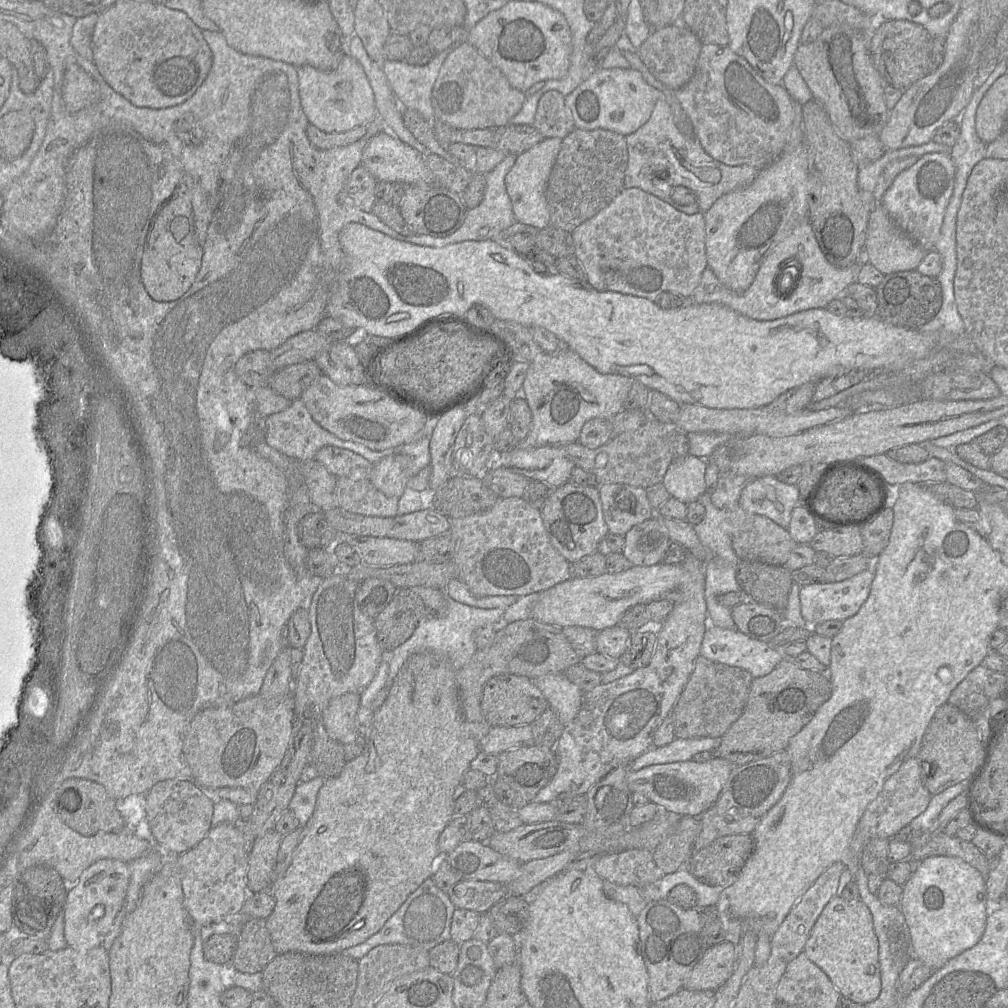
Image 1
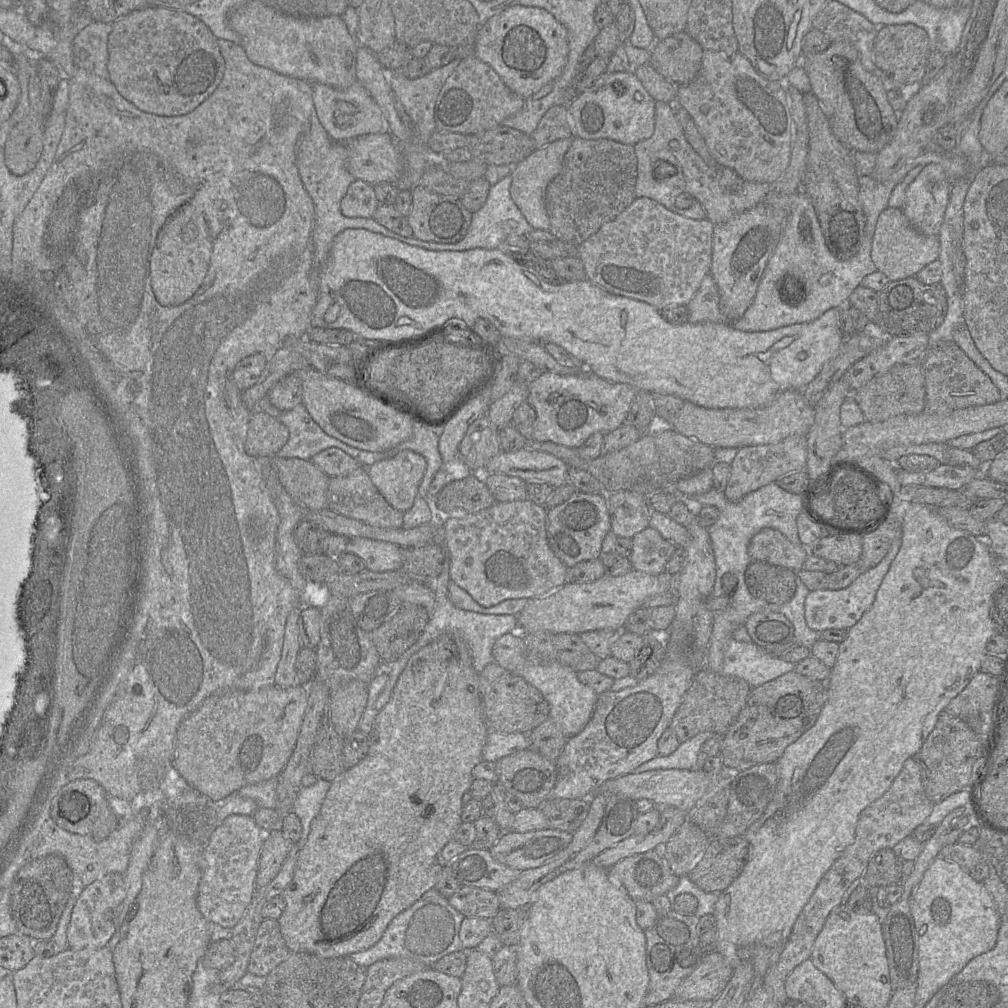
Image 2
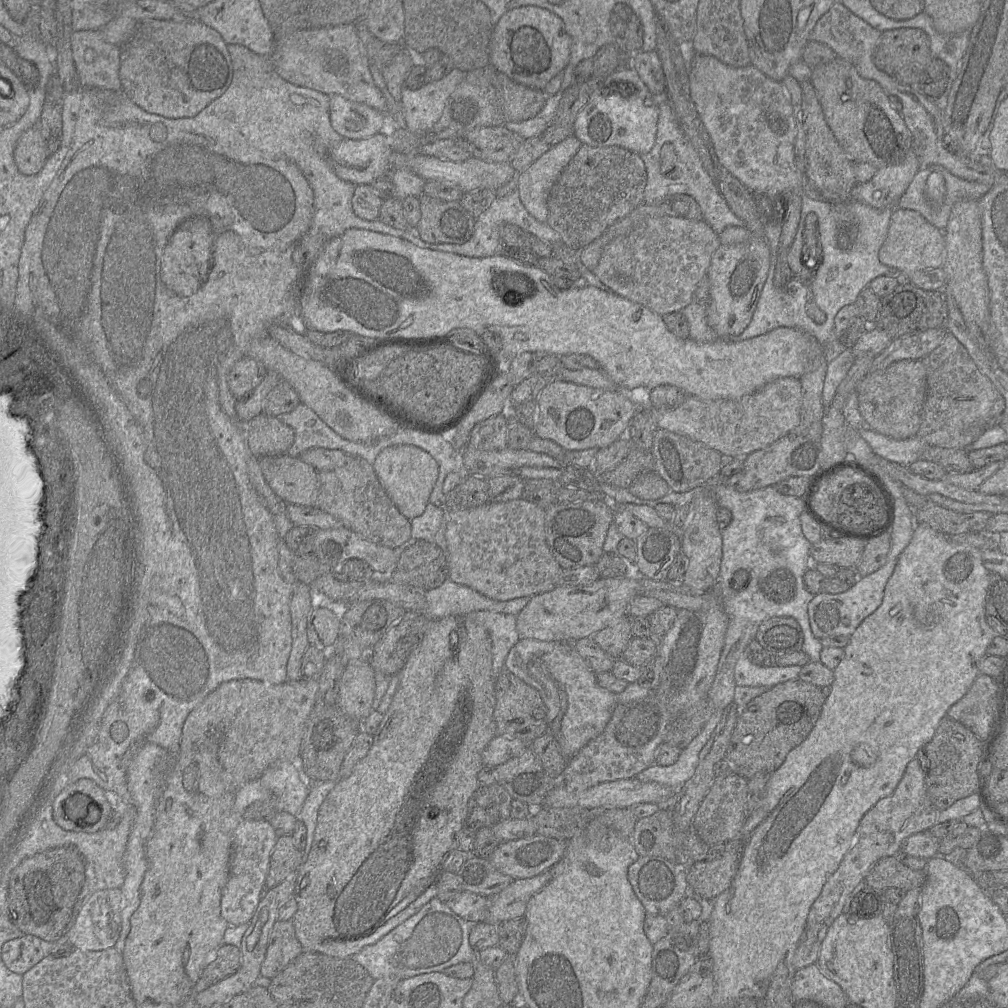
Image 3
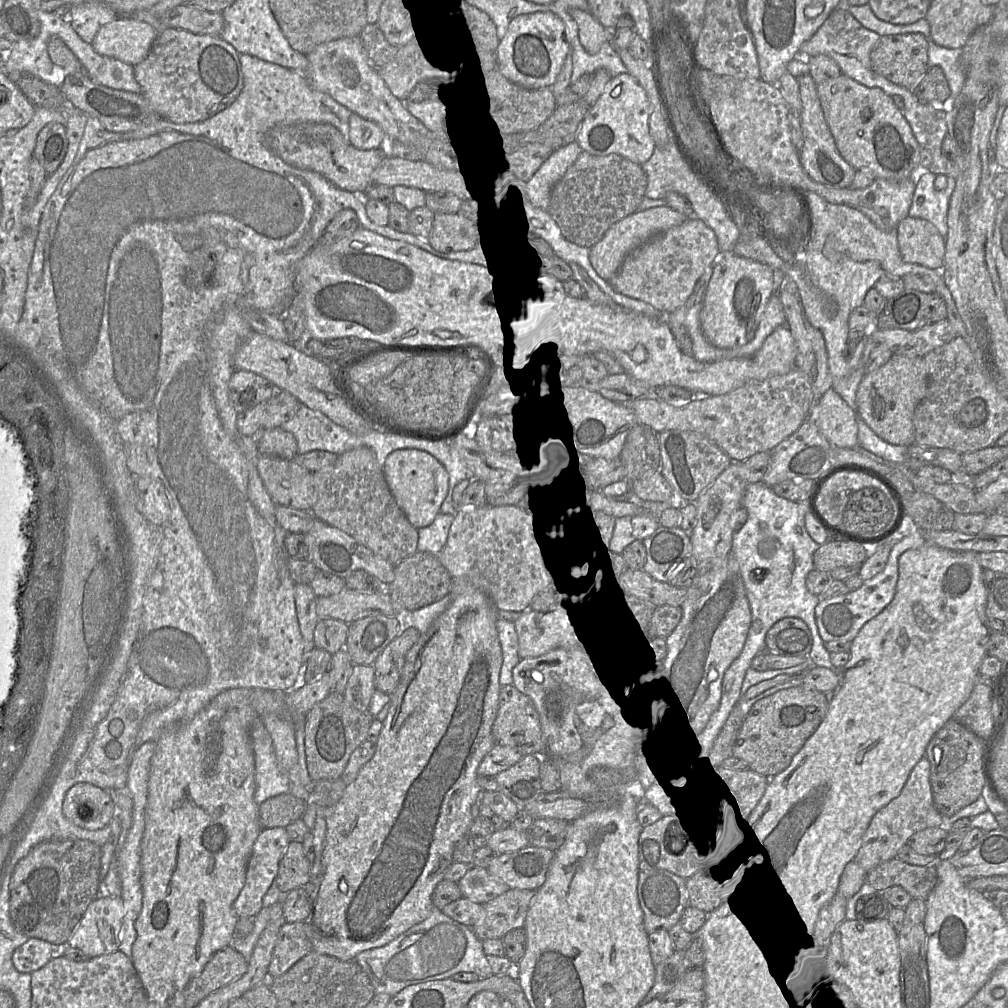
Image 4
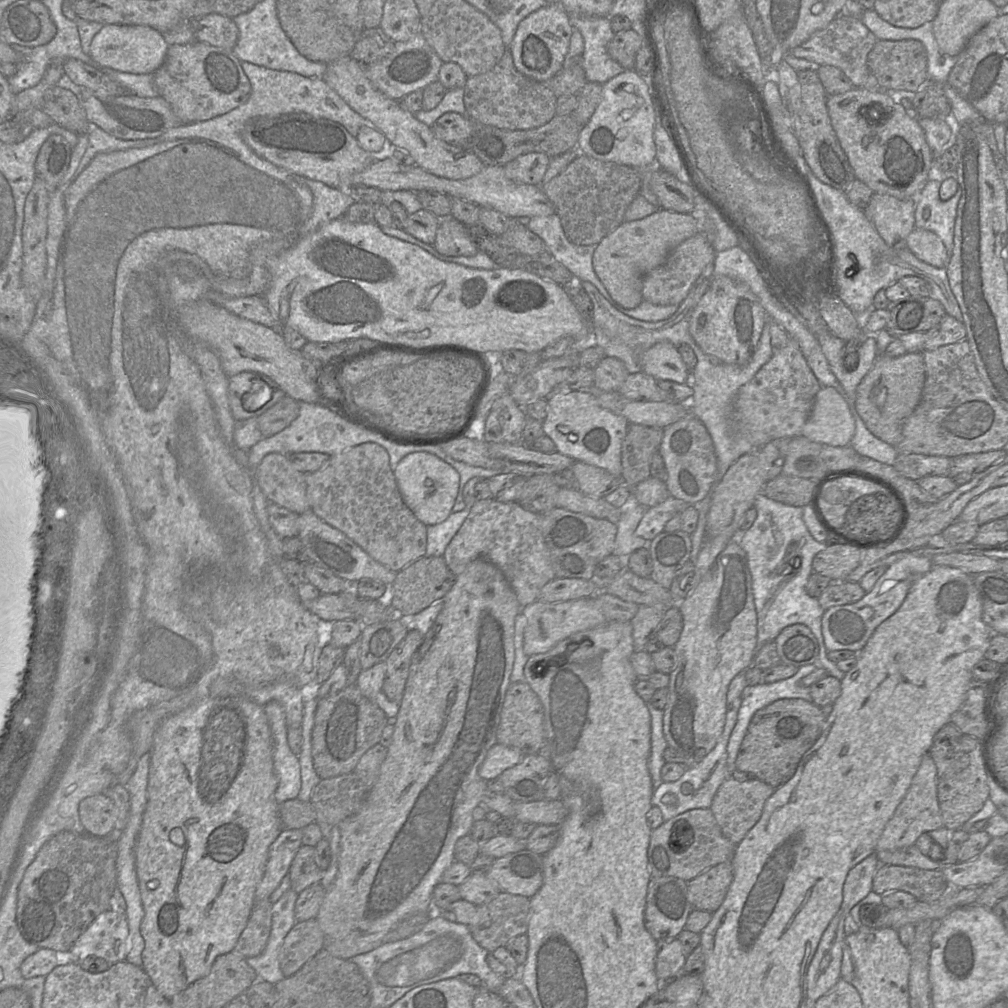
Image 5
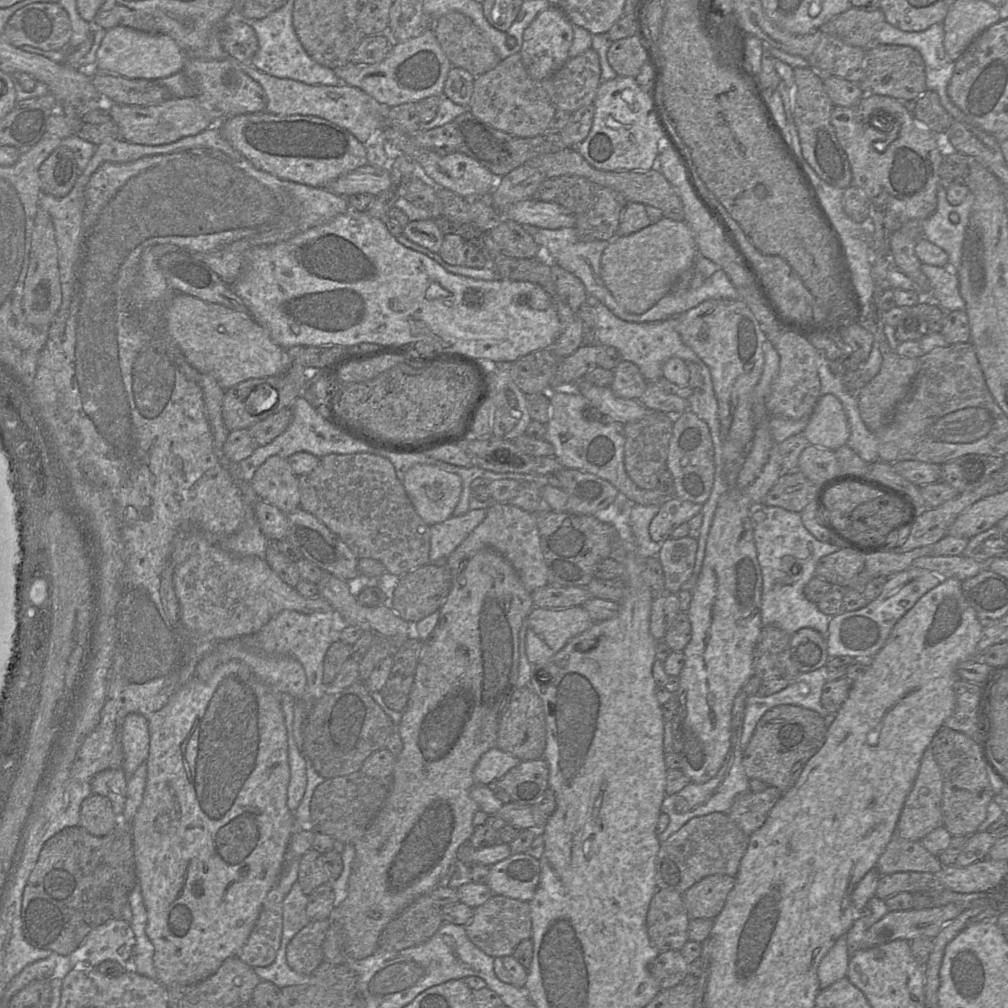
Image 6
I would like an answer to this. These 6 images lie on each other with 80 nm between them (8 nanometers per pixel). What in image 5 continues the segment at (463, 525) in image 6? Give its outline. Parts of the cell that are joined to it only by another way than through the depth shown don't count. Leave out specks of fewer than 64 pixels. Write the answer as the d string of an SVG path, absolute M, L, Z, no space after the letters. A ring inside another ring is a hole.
M469 508L459 512L452 512L443 522L427 526L427 556L443 556L447 545L462 526L468 513Z

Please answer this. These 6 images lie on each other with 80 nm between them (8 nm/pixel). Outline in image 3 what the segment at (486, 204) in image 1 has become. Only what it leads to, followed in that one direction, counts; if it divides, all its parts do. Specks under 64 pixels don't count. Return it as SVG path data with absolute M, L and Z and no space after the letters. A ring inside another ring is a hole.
M516 178L496 190L497 195L490 207L475 220L474 231L471 238L461 245L456 244L429 244L422 241L424 247L435 252L452 253L466 257L484 258L498 255L506 249L500 238L500 228L505 224L513 224L520 227L527 234L536 236L551 245L561 242L560 235L555 232L548 223L536 220L523 206L516 190Z

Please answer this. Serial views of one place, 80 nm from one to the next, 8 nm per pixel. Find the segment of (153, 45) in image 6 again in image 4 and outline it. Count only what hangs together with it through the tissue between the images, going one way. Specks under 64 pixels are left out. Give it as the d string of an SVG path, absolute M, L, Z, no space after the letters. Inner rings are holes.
M117 16L99 29L92 47L102 56L135 66L147 57L157 36L150 24L129 16Z

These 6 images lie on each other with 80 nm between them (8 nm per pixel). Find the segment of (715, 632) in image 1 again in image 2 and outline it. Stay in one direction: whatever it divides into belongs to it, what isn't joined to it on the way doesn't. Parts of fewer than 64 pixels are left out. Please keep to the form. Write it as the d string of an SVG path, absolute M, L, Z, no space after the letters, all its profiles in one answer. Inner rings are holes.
M731 638L724 652L722 673L745 680L752 688L796 669L796 664L773 656L755 642Z

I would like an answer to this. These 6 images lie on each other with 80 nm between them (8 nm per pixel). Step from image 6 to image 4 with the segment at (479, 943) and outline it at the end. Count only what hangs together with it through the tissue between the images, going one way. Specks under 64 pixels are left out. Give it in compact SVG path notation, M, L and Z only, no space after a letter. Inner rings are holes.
M509 889L493 900L483 904L484 919L478 926L472 927L478 939L502 939L509 931L525 927L529 906L536 891Z

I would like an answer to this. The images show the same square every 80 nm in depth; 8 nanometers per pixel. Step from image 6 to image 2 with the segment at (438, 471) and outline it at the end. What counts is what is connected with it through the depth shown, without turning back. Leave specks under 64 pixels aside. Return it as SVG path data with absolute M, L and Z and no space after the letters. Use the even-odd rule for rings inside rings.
M403 450L365 468L386 501L404 513L413 506L426 467L423 456L411 450Z

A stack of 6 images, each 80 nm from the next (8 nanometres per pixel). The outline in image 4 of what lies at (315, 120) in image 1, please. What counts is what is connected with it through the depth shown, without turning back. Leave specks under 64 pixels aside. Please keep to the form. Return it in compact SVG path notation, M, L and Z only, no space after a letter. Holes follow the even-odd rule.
M352 113L349 118L348 139L357 149L381 149L382 152L387 142L386 135L376 123L355 113Z

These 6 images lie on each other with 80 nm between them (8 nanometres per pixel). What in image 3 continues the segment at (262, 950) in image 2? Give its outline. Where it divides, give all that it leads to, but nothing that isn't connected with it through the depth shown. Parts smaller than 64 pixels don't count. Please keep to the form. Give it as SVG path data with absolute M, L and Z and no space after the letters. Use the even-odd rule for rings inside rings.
M292 920L277 921L270 933L260 975L272 979L303 951Z

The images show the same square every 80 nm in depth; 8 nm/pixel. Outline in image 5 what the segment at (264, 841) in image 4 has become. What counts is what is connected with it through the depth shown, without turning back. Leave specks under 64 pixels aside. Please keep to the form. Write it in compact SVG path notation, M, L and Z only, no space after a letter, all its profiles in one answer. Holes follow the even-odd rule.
M283 829L269 849L262 880L255 892L255 902L268 899L288 874L291 863L302 846L303 829Z

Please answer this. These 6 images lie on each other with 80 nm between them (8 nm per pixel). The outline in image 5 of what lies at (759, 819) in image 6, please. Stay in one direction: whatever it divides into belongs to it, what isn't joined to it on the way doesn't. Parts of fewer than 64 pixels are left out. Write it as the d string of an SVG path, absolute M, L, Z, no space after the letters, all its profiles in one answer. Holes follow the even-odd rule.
M731 776L726 779L718 788L710 806L710 810L720 826L722 834L737 845L758 822L764 804L774 790L775 788L756 777L738 779Z

